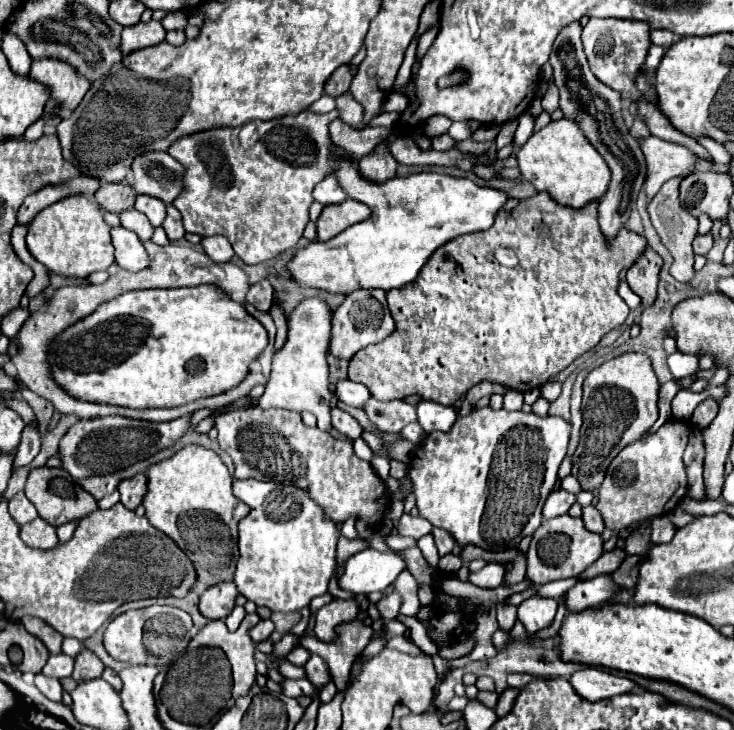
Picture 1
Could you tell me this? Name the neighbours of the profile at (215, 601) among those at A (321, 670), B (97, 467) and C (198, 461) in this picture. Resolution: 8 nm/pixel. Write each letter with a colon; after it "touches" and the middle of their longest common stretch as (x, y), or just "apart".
A: apart
B: apart
C: touches (216, 583)

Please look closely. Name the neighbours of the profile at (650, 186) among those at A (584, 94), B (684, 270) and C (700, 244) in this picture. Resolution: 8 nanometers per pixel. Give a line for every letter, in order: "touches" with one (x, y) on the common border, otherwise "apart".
A: touches (643, 161)
B: touches (663, 184)
C: apart

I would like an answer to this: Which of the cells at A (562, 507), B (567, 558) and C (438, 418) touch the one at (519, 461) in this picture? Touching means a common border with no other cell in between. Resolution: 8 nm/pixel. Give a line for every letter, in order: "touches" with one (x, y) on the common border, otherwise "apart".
A: touches (543, 505)
B: touches (538, 527)
C: touches (443, 431)

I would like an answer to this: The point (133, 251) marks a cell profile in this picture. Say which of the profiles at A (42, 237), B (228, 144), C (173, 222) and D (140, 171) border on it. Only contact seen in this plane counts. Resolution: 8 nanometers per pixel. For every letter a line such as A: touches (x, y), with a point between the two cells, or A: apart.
A: touches (112, 244)
B: apart
C: apart
D: apart

